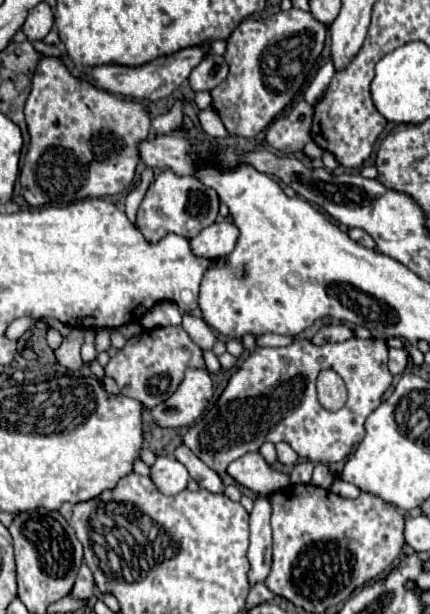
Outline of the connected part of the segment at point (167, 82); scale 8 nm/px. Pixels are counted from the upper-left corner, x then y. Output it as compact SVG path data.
M207 44L185 48L171 56L159 56L153 62L147 62L143 66L115 66L115 64L95 66L87 72L87 80L93 82L97 88L111 94L131 96L137 100L161 100L161 98L167 98L173 90L177 90L189 78L191 70L203 60L205 52L207 52Z

